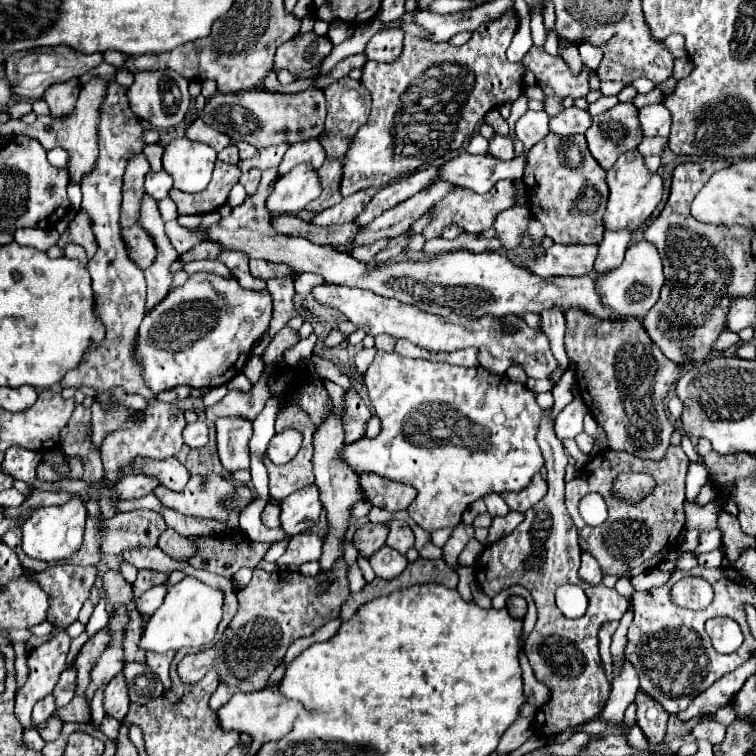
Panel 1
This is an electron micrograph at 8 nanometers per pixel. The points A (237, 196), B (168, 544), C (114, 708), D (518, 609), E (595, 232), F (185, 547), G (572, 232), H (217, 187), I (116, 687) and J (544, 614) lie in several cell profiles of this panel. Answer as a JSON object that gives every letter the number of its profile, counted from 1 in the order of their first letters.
{"A":1,"B":2,"C":3,"D":4,"E":5,"F":2,"G":5,"H":6,"I":3,"J":7}

